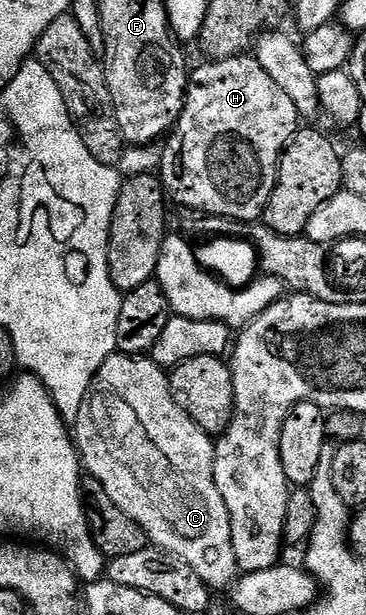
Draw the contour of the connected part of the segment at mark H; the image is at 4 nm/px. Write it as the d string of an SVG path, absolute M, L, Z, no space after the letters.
M250 54L207 61L204 67L190 72L187 98L183 101L177 130L163 147L163 190L181 206L200 211L200 216L229 219L240 225L254 224L264 218L279 176L283 150L300 127L297 106Z

